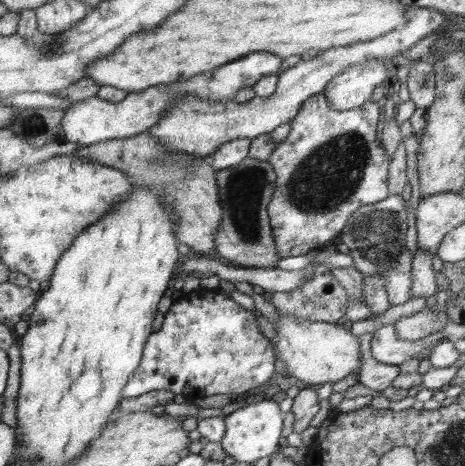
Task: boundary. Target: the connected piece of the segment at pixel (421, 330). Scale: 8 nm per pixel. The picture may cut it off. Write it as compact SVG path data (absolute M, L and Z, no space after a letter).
M429 308L424 309L412 316L401 317L394 323L394 328L402 340L420 340L429 334L442 331L448 318L444 312L432 312Z

